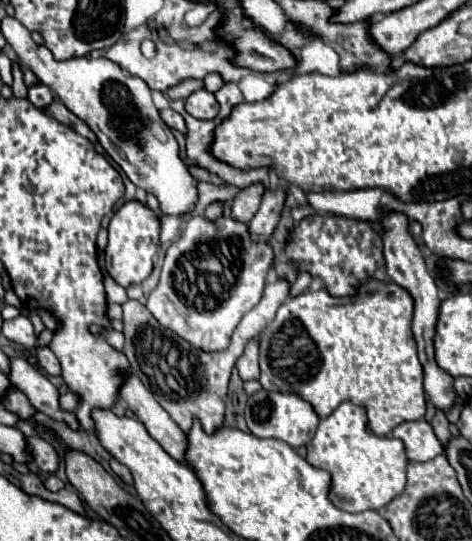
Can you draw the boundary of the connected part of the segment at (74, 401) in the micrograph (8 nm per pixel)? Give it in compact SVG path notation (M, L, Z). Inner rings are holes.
M69 391L69 393L61 395L61 407L63 407L65 411L75 411L79 405L81 405L81 397L79 397L77 393Z

